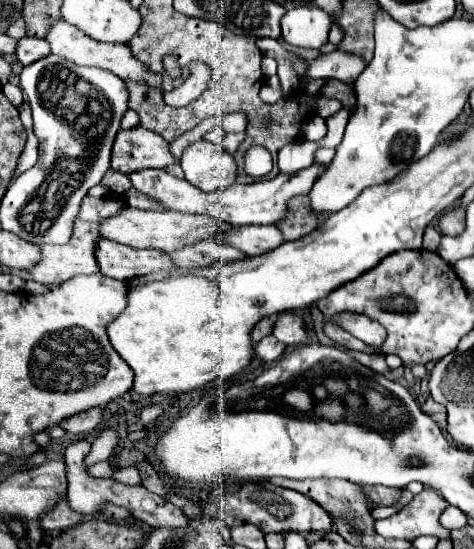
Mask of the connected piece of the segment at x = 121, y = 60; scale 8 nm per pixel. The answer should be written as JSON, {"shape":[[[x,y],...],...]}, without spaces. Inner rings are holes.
{"shape":[[[55,20],[51,24],[51,30],[47,32],[45,40],[51,46],[51,52],[57,56],[65,56],[67,60],[73,60],[79,66],[95,66],[95,68],[103,68],[109,70],[113,74],[117,74],[119,78],[131,78],[131,80],[143,80],[147,84],[159,86],[161,84],[161,76],[159,74],[151,74],[143,68],[143,64],[139,60],[135,60],[135,56],[131,54],[127,44],[111,44],[111,42],[97,42],[93,38],[89,38],[83,30],[79,30],[73,24],[67,24],[67,20]]]}

